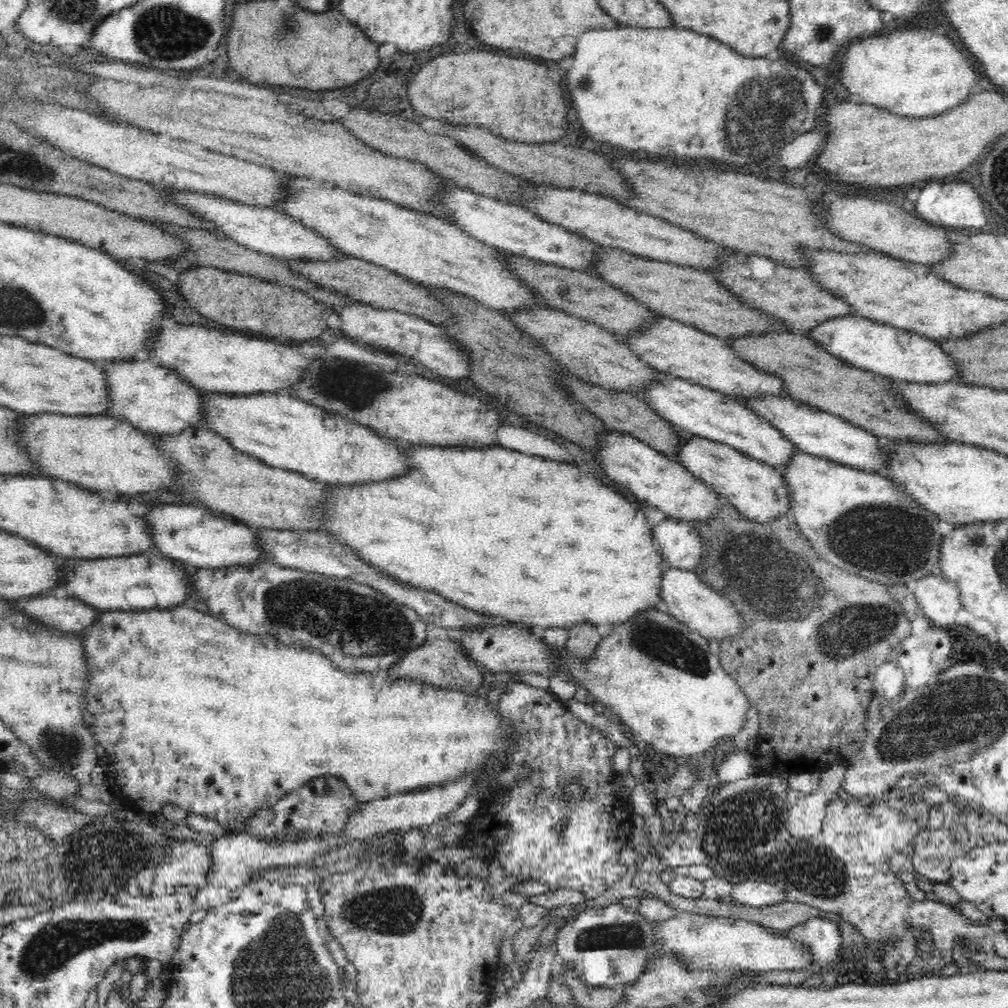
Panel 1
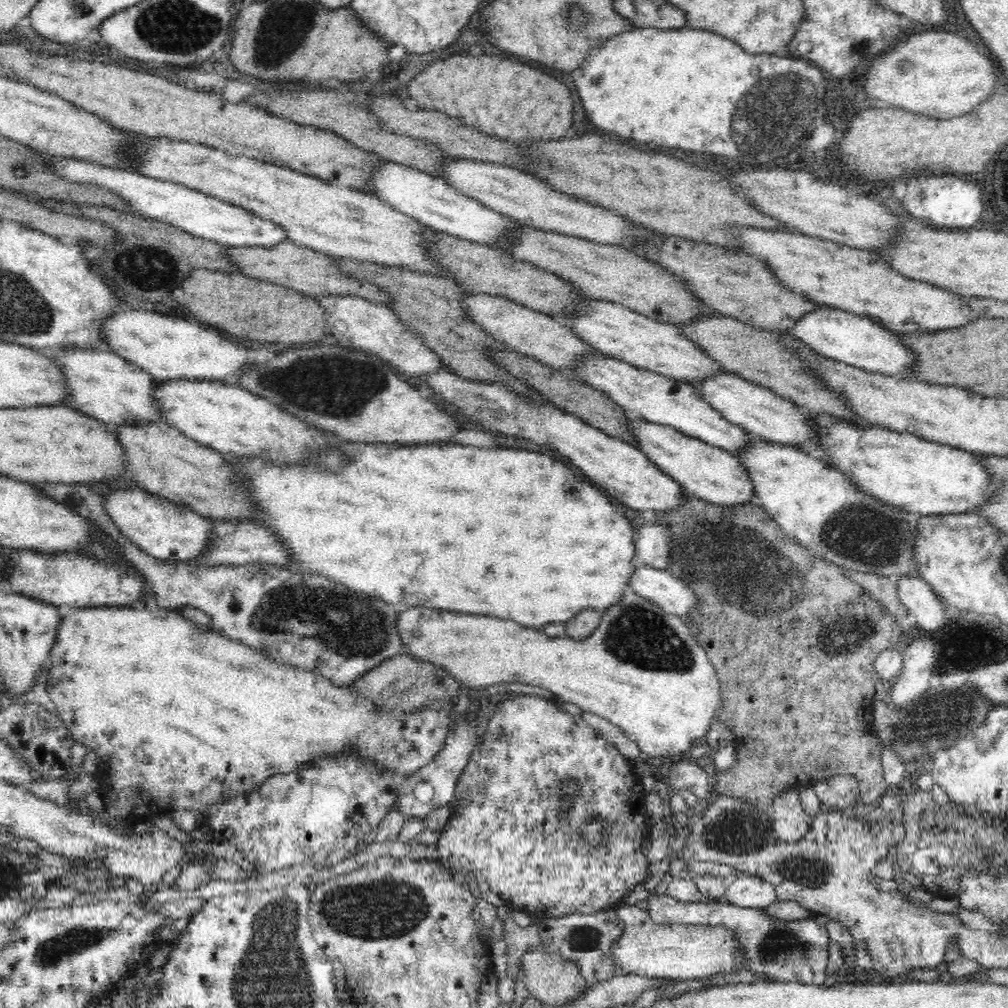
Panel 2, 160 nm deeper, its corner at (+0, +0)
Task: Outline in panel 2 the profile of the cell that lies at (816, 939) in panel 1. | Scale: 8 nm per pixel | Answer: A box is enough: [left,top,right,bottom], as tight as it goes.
[647,893,830,985]

